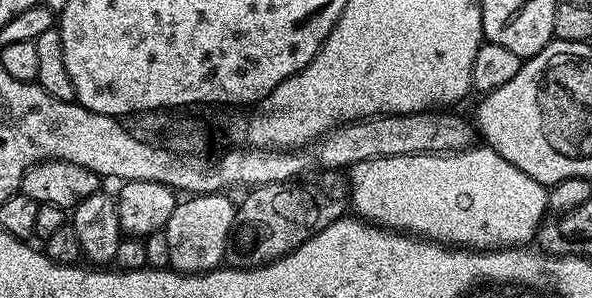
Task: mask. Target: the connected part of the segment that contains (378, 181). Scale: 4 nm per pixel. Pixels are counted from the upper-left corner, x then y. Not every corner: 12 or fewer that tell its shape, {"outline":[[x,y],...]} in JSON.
{"outline":[[494,149],[367,159],[358,218],[466,251],[528,246],[549,195]]}

